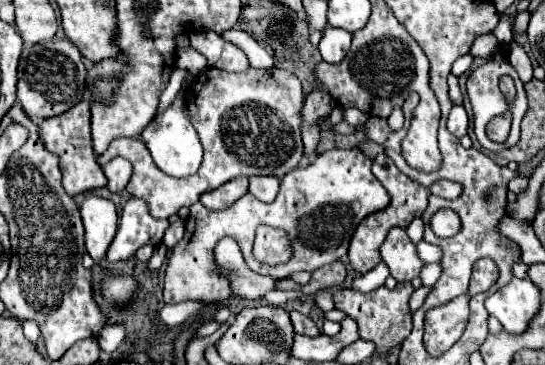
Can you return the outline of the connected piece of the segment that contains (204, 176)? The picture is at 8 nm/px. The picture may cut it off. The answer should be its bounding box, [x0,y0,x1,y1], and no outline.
[98,67,304,219]

